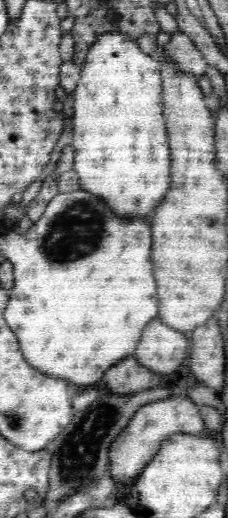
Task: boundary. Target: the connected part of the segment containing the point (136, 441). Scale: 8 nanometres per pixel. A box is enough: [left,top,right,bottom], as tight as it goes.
[109,397,205,488]

